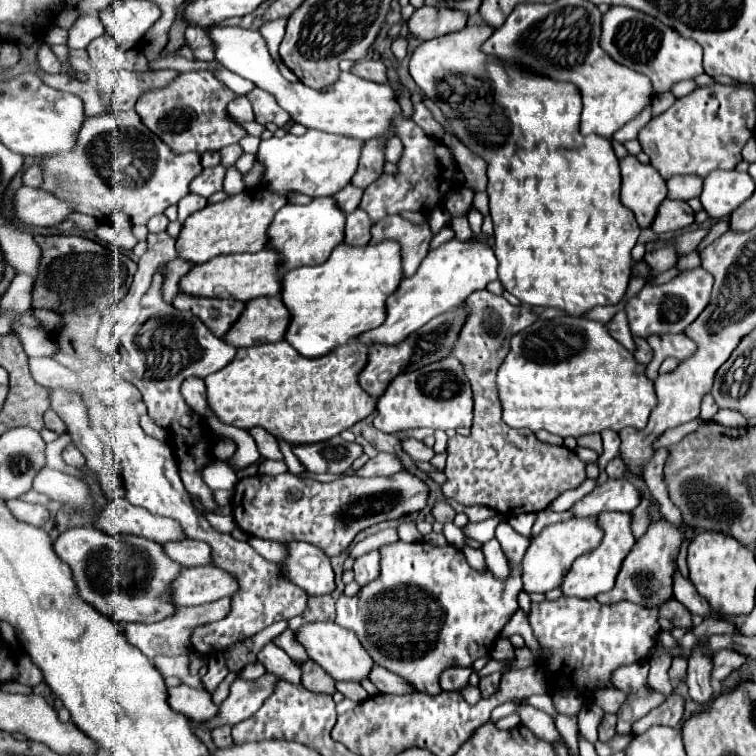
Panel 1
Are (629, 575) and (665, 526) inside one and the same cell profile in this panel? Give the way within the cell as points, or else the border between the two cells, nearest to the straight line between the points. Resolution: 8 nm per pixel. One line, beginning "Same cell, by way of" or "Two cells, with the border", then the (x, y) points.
Same cell, by way of (642, 565)

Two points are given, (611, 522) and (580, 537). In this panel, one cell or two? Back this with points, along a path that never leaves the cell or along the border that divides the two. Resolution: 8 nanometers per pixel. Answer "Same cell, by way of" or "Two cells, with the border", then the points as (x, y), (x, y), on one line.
Two cells, with the border (566, 574), (577, 557), (580, 557), (583, 553), (593, 551), (593, 549), (596, 549), (601, 544), (604, 531), (601, 525), (599, 525), (597, 517)

